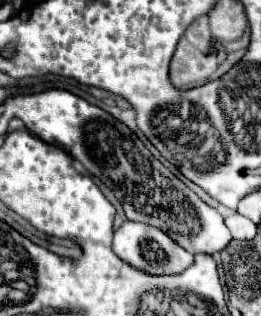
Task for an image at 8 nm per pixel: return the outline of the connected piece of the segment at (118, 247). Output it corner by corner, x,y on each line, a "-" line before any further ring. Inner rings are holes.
124,220
124,224
114,232
112,248
122,260
126,260
128,264
142,268
150,274
176,274
176,272
182,272
184,268
188,268
194,260
194,256
190,252
186,252
178,242
174,242
166,232
162,232
156,226
144,224
144,222

